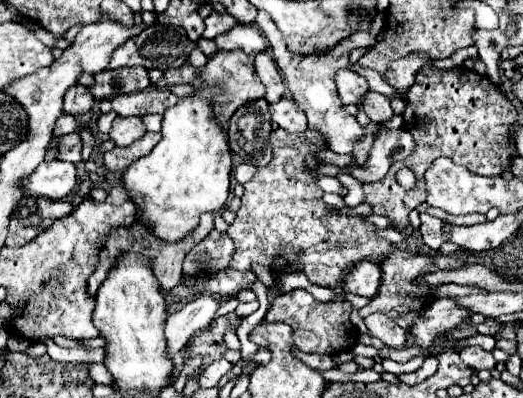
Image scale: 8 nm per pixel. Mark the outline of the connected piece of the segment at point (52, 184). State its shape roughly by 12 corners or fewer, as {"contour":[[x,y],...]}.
{"contour":[[54,159],[22,183],[32,197],[66,199],[78,189],[72,163]]}

